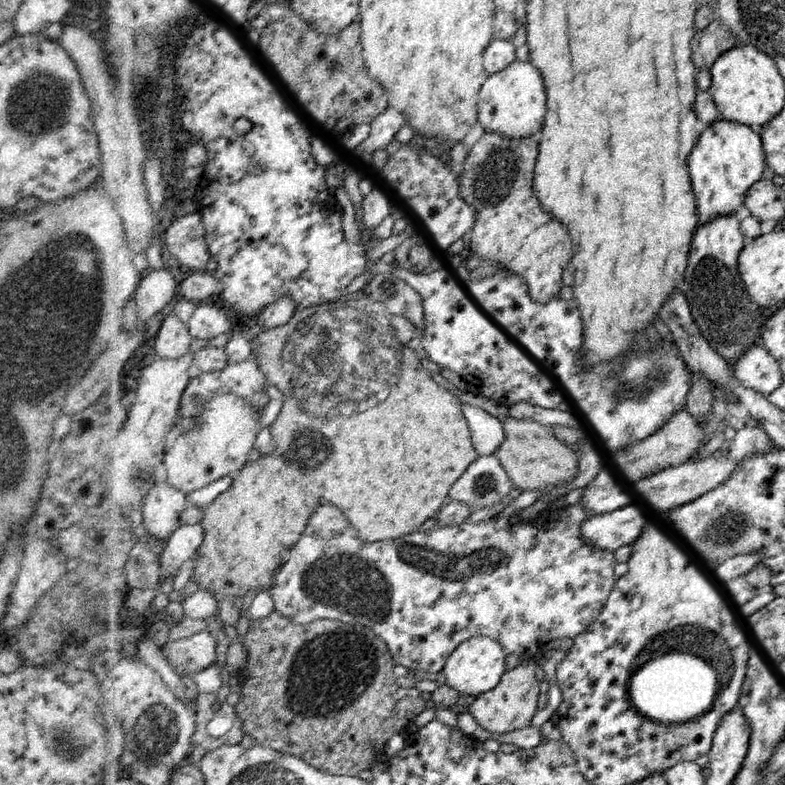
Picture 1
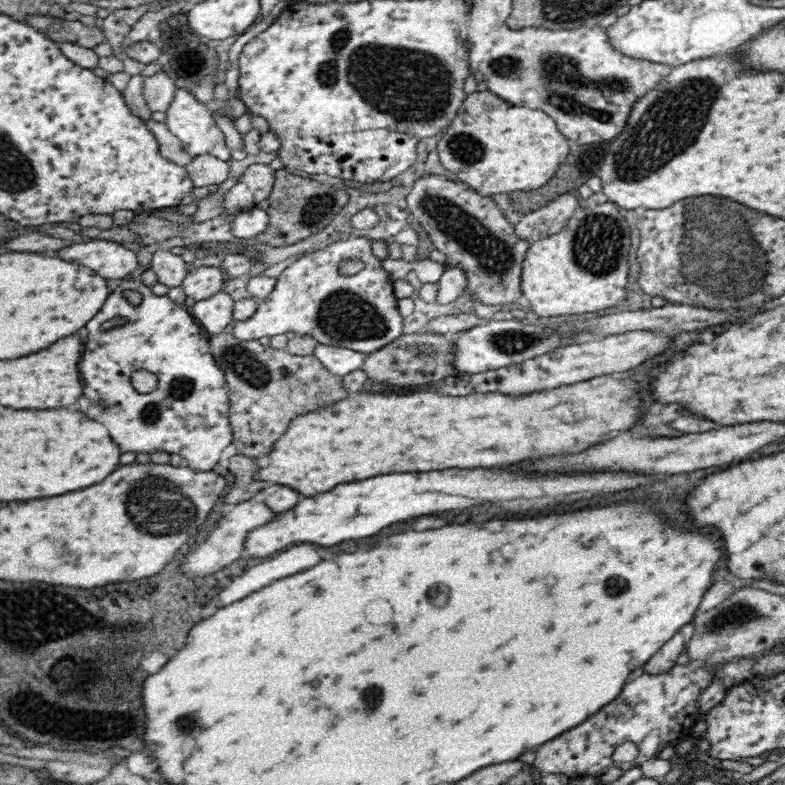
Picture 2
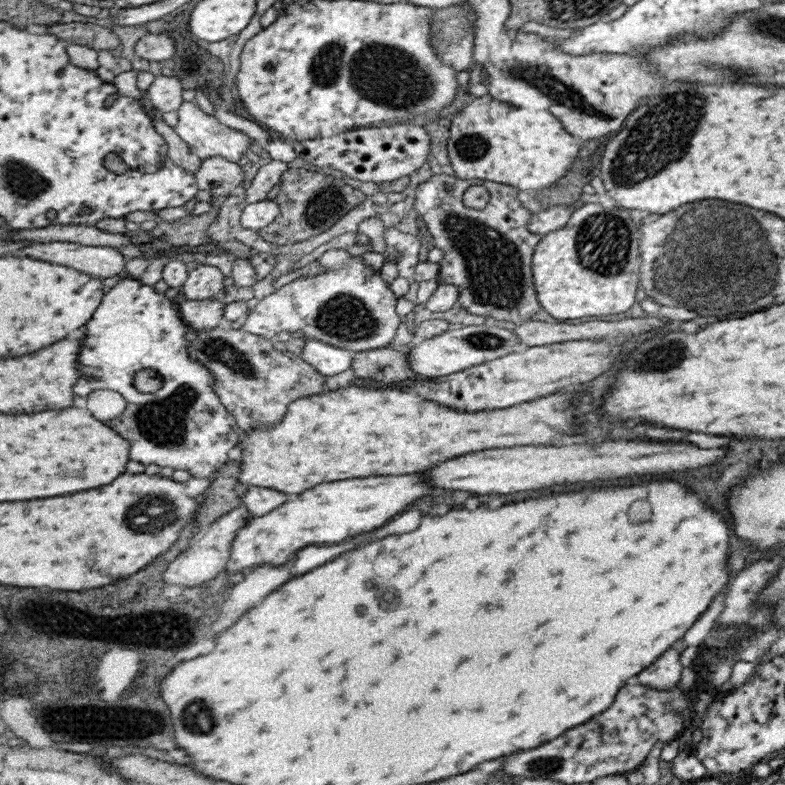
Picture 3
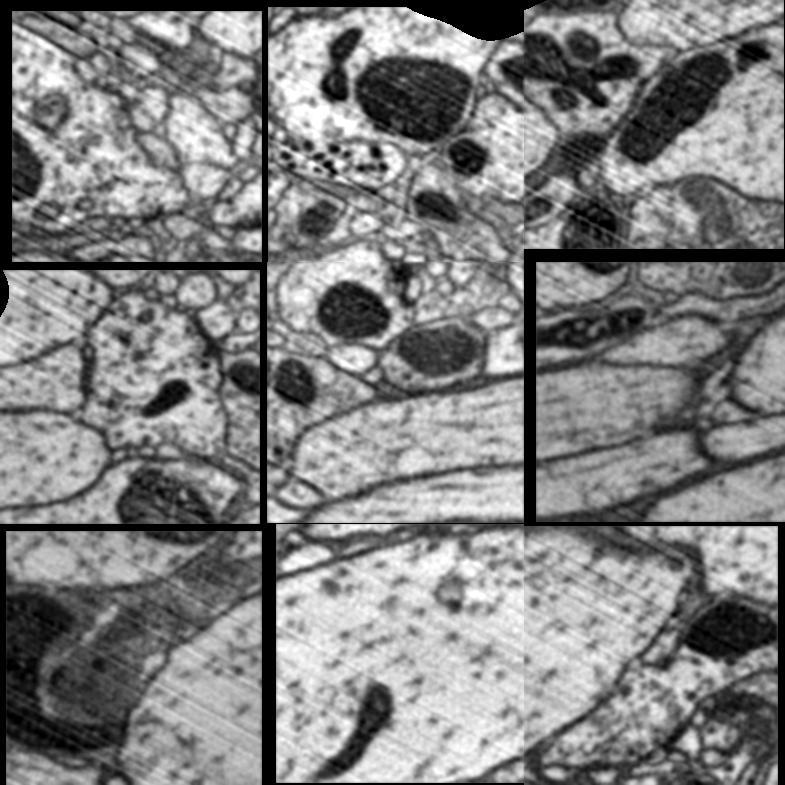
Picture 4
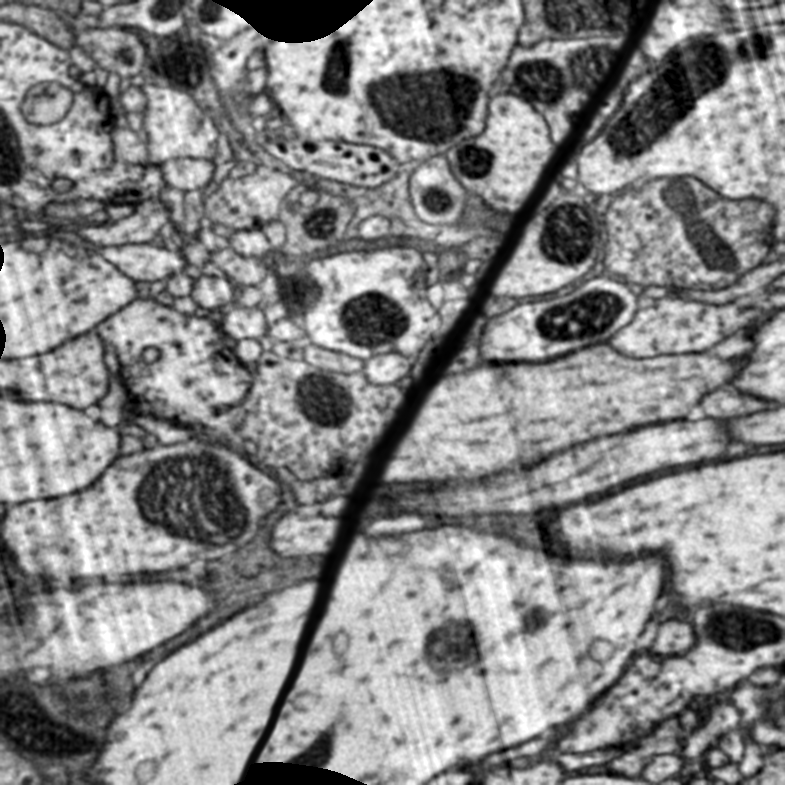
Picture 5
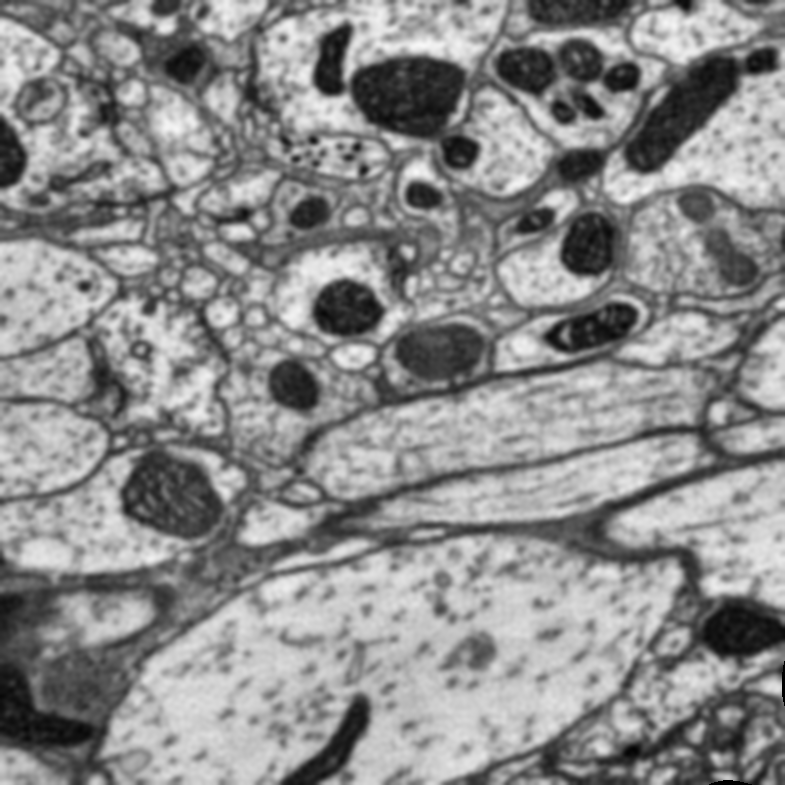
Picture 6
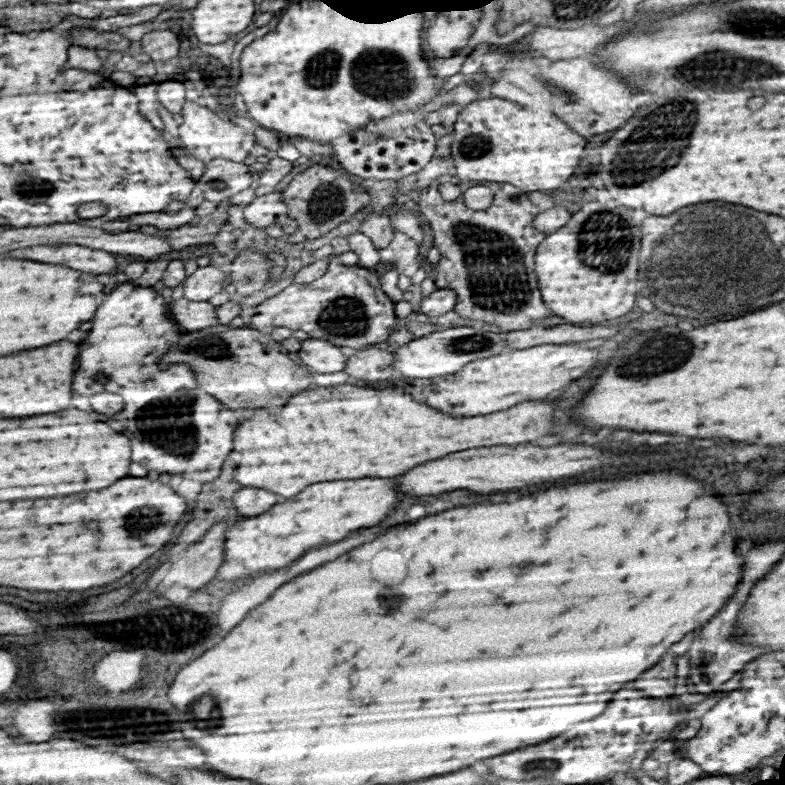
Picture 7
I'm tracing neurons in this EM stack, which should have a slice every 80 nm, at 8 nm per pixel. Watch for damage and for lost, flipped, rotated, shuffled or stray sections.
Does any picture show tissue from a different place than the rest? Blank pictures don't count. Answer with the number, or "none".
1

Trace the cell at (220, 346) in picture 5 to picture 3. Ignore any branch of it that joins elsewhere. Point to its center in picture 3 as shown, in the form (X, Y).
(186, 426)

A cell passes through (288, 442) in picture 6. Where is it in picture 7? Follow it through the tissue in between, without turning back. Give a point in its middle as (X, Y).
(244, 367)

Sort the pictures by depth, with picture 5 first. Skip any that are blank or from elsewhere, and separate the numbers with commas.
5, 6, 4, 2, 3, 7

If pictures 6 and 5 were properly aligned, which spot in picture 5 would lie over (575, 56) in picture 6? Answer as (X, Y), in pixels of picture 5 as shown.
(596, 67)

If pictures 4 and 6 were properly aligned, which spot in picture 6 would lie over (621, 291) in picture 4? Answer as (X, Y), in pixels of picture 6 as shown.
(609, 293)

